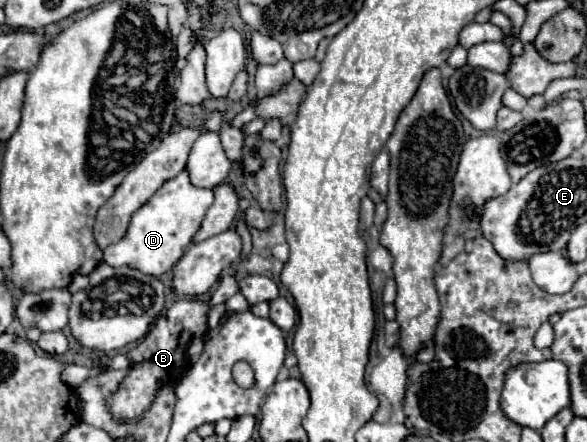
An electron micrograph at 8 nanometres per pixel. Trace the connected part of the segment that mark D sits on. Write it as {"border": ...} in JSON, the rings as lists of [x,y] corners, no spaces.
{"border":[[[187,170],[179,172],[173,180],[167,180],[133,216],[125,236],[103,250],[103,262],[121,268],[131,266],[149,276],[161,276],[169,272],[175,262],[185,254],[191,238],[199,230],[207,208],[213,204],[213,190],[197,188],[189,182]]]}

